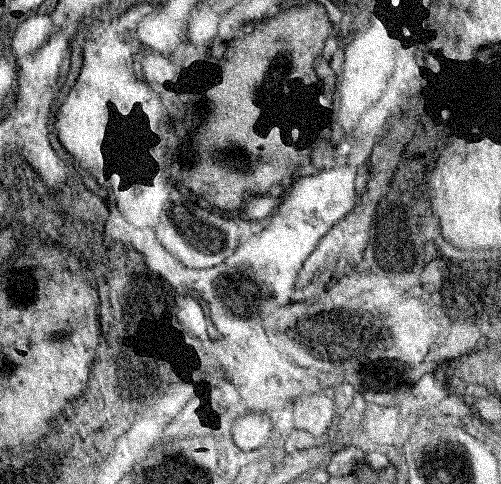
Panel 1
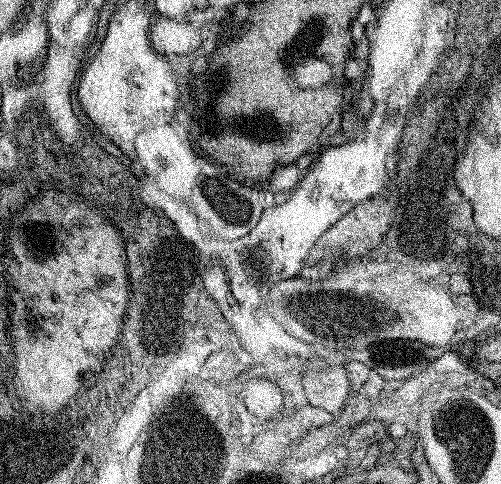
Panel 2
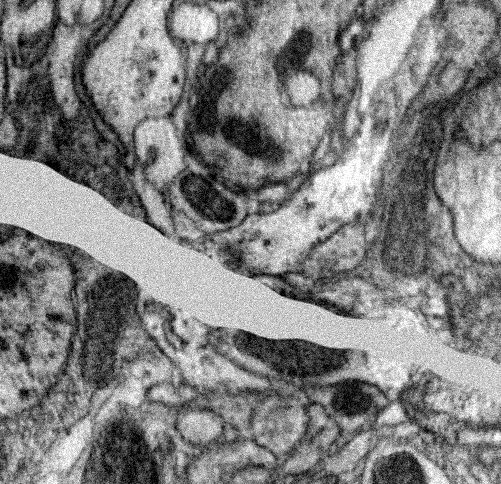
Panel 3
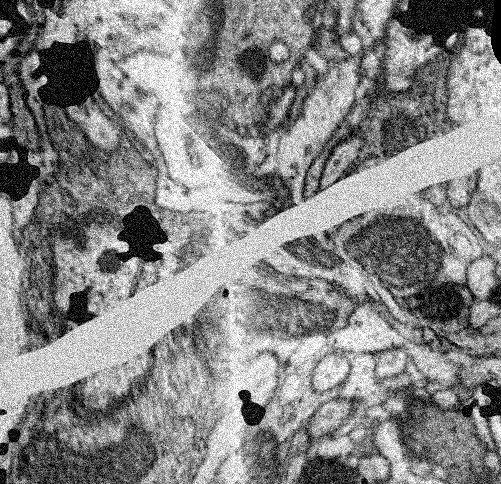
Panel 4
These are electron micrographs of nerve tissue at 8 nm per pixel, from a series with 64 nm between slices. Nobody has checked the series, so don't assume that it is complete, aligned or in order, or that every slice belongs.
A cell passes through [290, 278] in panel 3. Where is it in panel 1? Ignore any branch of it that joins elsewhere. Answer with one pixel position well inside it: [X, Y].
[317, 287]

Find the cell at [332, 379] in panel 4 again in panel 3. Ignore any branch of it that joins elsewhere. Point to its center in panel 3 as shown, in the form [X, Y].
[198, 426]

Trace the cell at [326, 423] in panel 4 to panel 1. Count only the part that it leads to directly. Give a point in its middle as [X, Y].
[294, 465]

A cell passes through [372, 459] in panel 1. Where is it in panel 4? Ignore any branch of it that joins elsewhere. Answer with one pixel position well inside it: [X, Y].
[448, 398]

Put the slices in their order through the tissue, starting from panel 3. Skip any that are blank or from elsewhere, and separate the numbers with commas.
3, 2, 1, 4

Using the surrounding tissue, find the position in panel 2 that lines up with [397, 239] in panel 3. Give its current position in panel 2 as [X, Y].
[415, 224]

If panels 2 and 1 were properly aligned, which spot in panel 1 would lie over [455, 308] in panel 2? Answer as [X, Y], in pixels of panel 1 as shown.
[427, 323]

